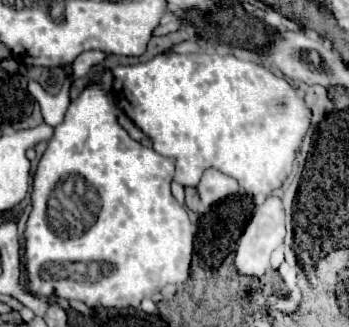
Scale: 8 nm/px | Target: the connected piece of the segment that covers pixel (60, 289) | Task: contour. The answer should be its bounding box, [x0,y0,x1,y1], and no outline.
[19,85,193,309]

